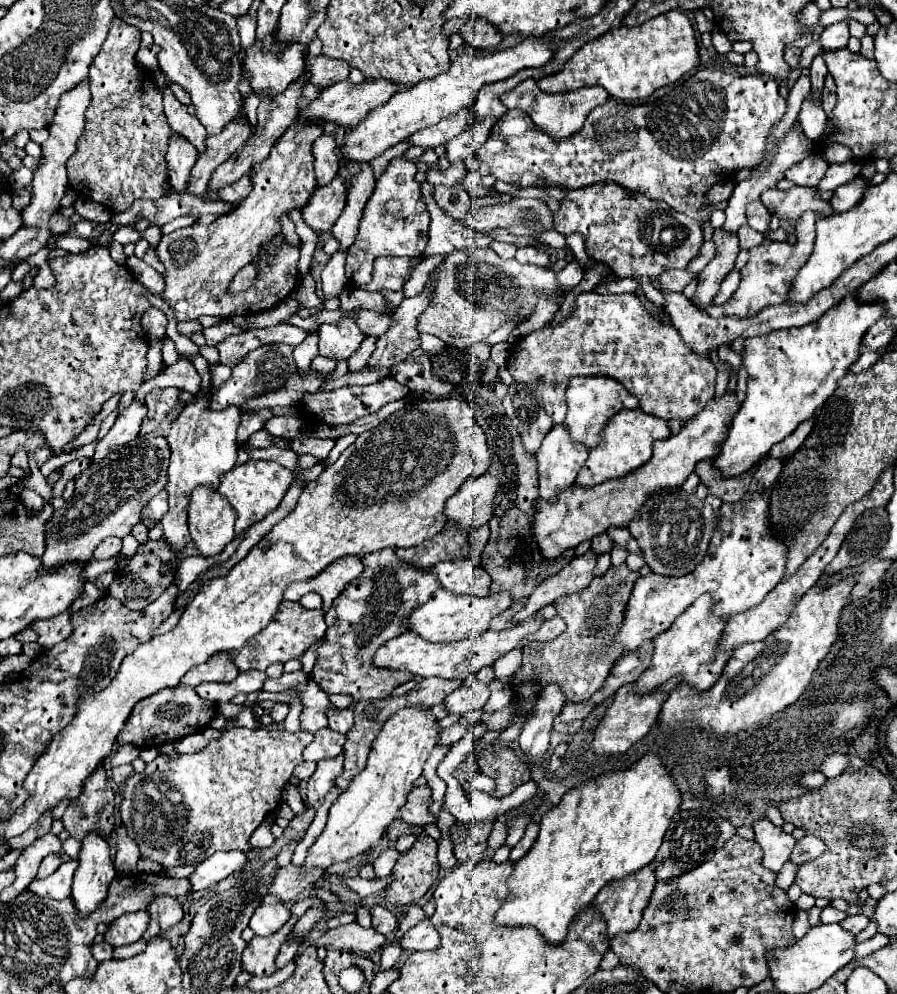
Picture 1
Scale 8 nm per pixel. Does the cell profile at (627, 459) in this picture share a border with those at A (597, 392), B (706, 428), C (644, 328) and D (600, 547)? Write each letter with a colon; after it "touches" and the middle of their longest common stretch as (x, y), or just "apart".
A: touches (609, 420)
B: touches (626, 473)
C: touches (652, 414)
D: apart

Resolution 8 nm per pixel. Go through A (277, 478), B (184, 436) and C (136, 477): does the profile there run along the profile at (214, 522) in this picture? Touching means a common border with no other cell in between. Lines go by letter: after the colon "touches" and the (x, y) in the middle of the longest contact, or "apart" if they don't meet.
A: touches (232, 506)
B: touches (189, 502)
C: apart

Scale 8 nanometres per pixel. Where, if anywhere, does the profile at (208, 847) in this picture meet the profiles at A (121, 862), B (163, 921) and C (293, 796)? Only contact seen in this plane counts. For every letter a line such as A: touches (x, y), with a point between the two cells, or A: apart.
A: touches (131, 838)
B: apart
C: touches (281, 792)

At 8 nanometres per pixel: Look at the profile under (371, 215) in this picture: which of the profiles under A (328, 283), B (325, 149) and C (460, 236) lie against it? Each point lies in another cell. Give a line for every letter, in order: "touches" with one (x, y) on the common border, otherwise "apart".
A: touches (344, 269)
B: apart
C: touches (429, 218)

